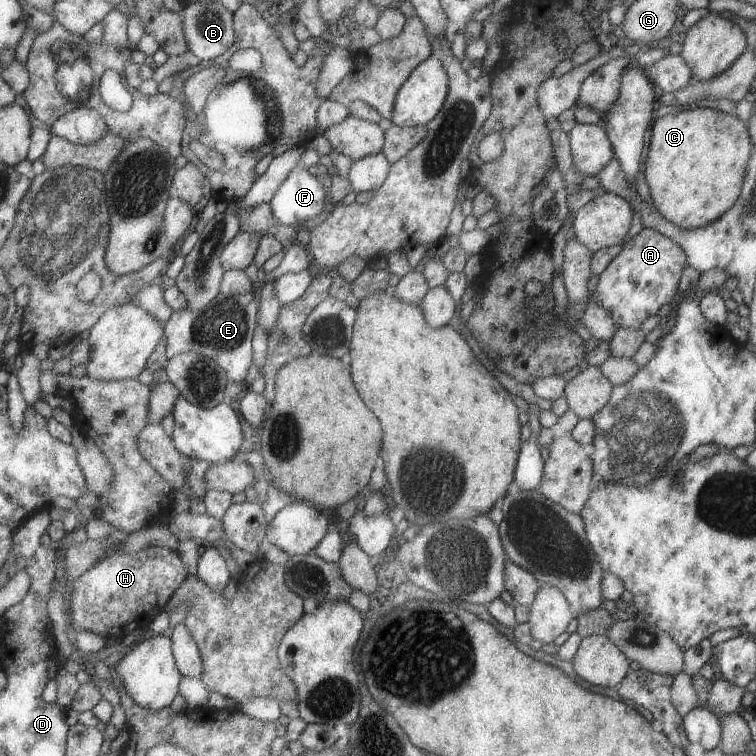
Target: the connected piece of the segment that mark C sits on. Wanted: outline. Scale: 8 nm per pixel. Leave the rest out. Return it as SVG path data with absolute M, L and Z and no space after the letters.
M700 107L655 120L644 176L653 204L666 220L680 230L702 228L734 206L754 151L746 126L738 115Z

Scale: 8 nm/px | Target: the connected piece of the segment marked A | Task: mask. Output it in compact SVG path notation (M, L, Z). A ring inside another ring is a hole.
M642 228L623 244L620 254L602 271L589 301L604 308L618 328L640 329L646 318L674 300L687 266L687 256L674 240L656 229Z

